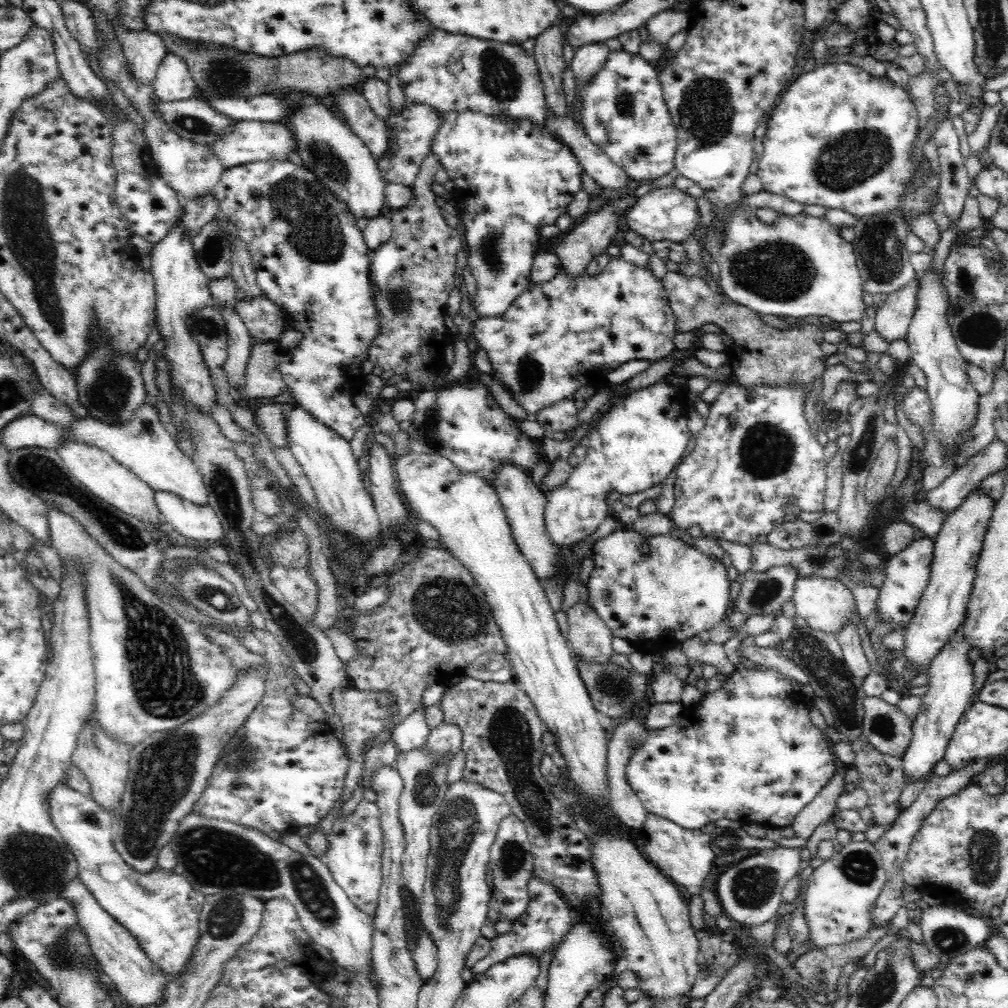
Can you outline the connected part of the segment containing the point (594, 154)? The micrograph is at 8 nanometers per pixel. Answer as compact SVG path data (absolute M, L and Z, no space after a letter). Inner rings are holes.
M547 116L546 130L556 133L562 140L568 142L574 155L578 157L579 164L586 171L586 175L592 177L604 189L620 190L626 188L630 178L620 166L599 148L593 144L583 129L578 129L578 124L572 118L555 118Z

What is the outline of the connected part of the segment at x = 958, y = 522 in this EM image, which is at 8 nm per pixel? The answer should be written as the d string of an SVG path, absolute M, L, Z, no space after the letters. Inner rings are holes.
M978 484L964 496L960 506L947 514L940 530L936 532L932 540L929 582L920 598L914 618L904 633L906 661L913 662L917 668L924 670L924 677L928 664L961 626L961 621L967 613L967 605L976 577L976 565L983 547L983 538L996 503L997 501L992 500L992 497L988 496L983 488L979 488Z

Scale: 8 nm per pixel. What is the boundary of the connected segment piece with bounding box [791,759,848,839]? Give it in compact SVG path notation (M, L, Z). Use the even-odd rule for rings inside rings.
M835 760L835 775L832 780L811 800L802 810L799 810L796 818L792 820L791 827L794 830L794 836L808 839L814 832L814 829L830 818L834 813L834 804L838 794L844 788L844 770L848 767L840 761Z

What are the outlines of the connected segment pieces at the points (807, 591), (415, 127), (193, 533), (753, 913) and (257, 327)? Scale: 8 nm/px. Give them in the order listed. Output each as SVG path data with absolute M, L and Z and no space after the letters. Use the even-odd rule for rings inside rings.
M797 578L793 600L796 604L796 613L806 621L813 630L820 630L828 634L838 634L844 626L858 613L853 595L843 582L838 580L822 580L815 578Z
M405 98L404 108L395 113L391 108L391 114L388 121L384 121L389 135L389 144L387 152L384 152L377 160L377 166L381 177L386 183L401 184L410 187L414 184L418 177L419 170L426 158L432 154L432 142L436 138L436 134L440 132L440 124L442 124L442 113L436 111L428 104L420 104L414 101L408 101Z
M152 491L154 491L154 502L161 512L163 522L170 524L188 542L209 540L215 543L222 538L225 532L210 505L198 506L171 492Z
M780 846L774 852L768 850L768 852L746 858L736 866L728 868L718 877L715 889L722 914L745 928L768 922L780 908L782 890L786 882L796 876L800 862L798 848Z
M252 296L236 300L233 306L253 340L273 340L278 343L280 334L285 331L284 313L274 303L264 296Z

